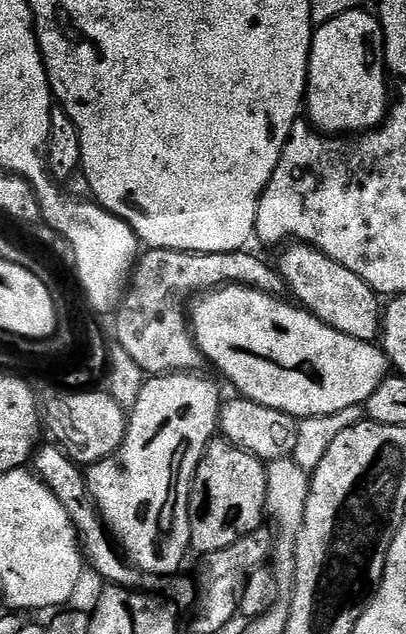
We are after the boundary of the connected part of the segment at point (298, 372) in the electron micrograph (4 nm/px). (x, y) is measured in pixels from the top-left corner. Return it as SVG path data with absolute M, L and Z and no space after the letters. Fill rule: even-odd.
M227 284L209 292L203 292L193 301L192 307L188 312L190 330L194 333L194 340L198 344L198 349L201 350L203 357L209 363L211 360L218 367L218 372L224 379L231 380L234 383L234 388L238 391L235 393L239 397L252 402L260 402L260 406L272 406L272 410L280 410L284 414L295 418L332 415L349 407L363 407L366 400L372 398L372 394L376 394L376 386L380 386L386 380L388 375L386 353L382 351L377 343L361 340L360 338L348 338L348 334L340 334L340 330L332 330L332 326L320 322L312 313L307 312L305 308L295 306L293 303L290 303L291 305L285 304L286 302L285 299L269 296L255 288L245 288L243 284Z

